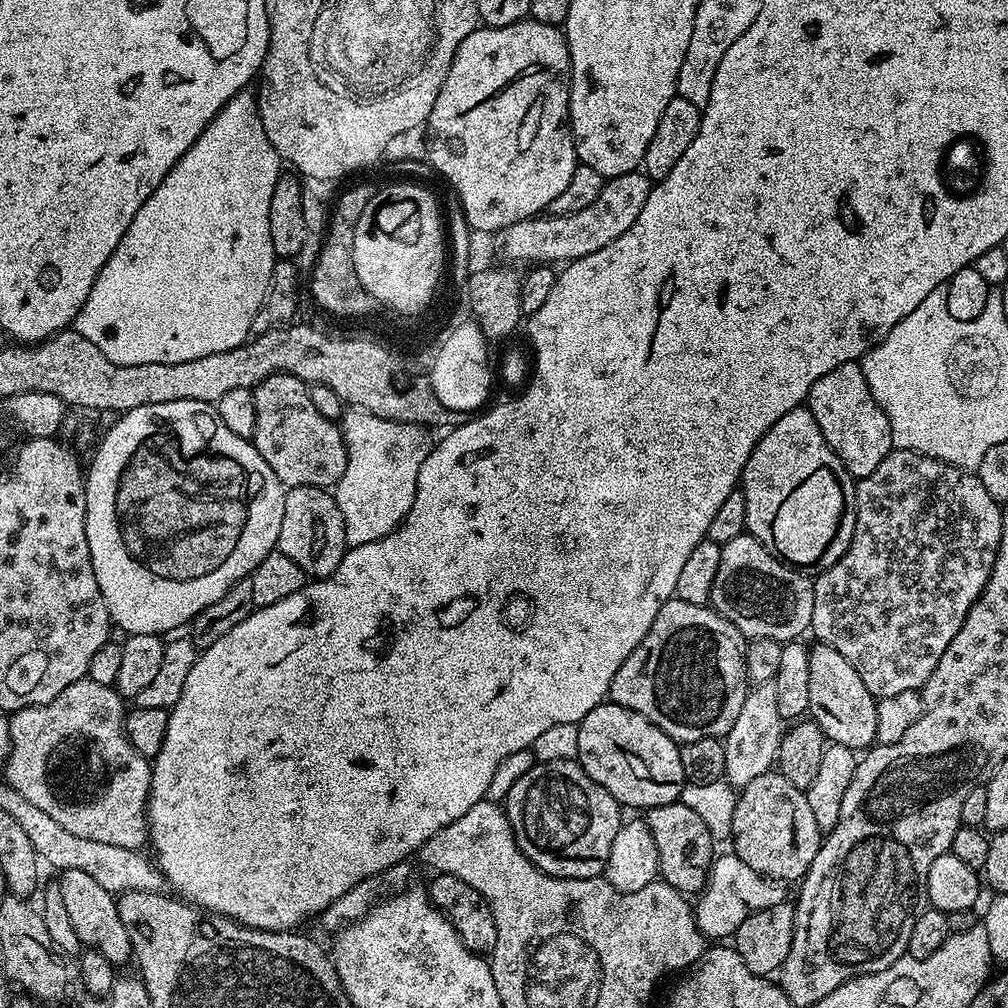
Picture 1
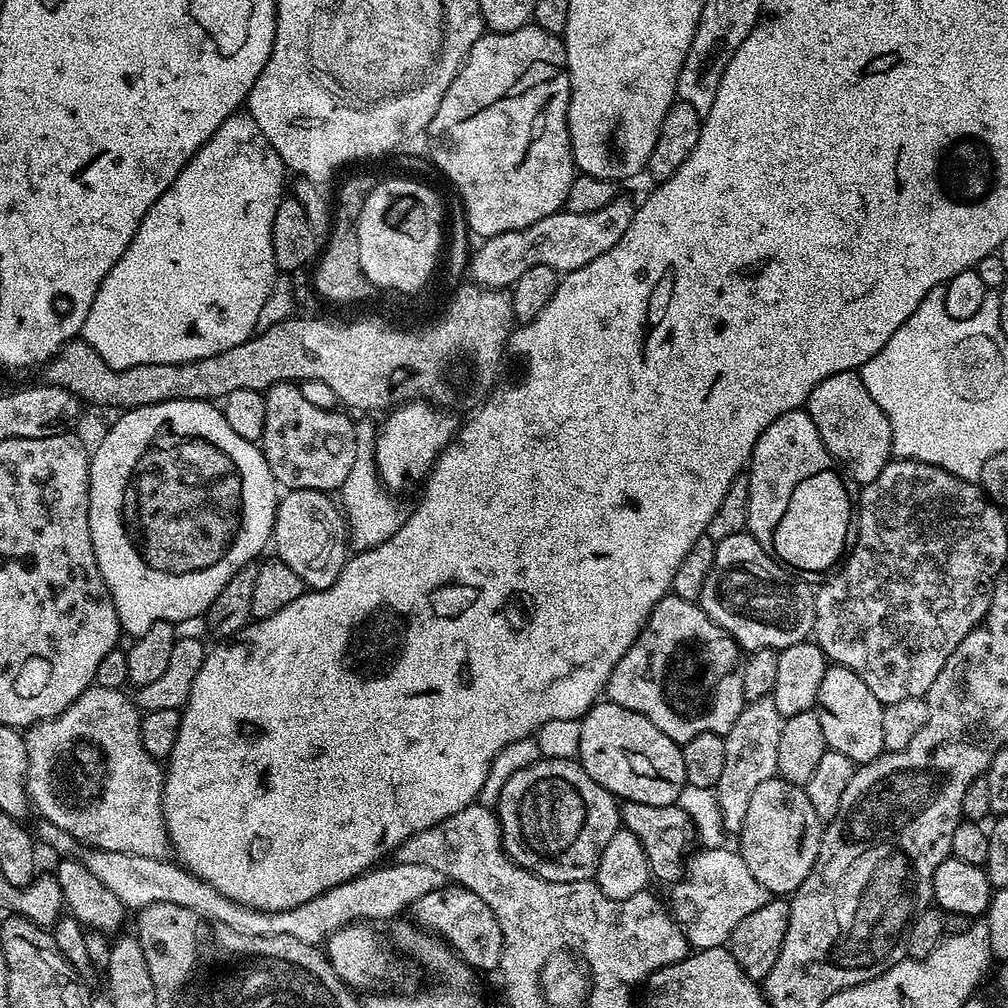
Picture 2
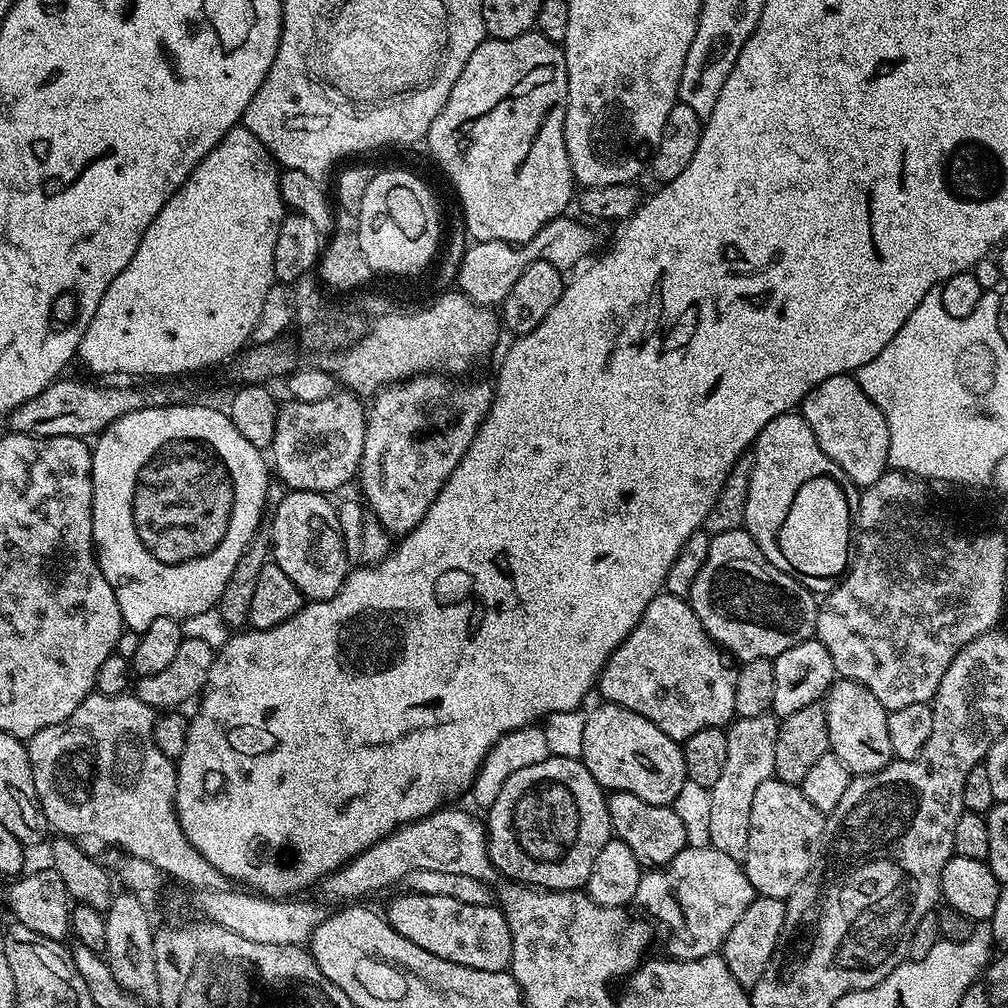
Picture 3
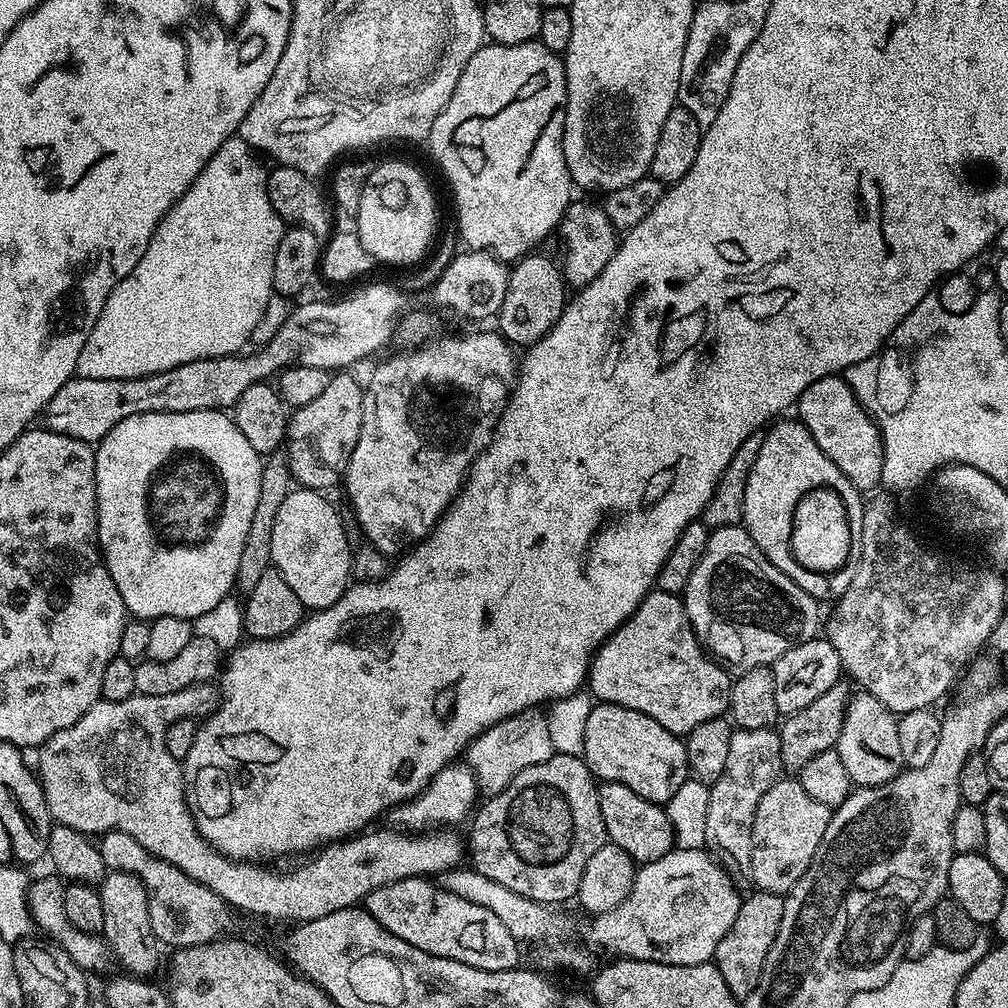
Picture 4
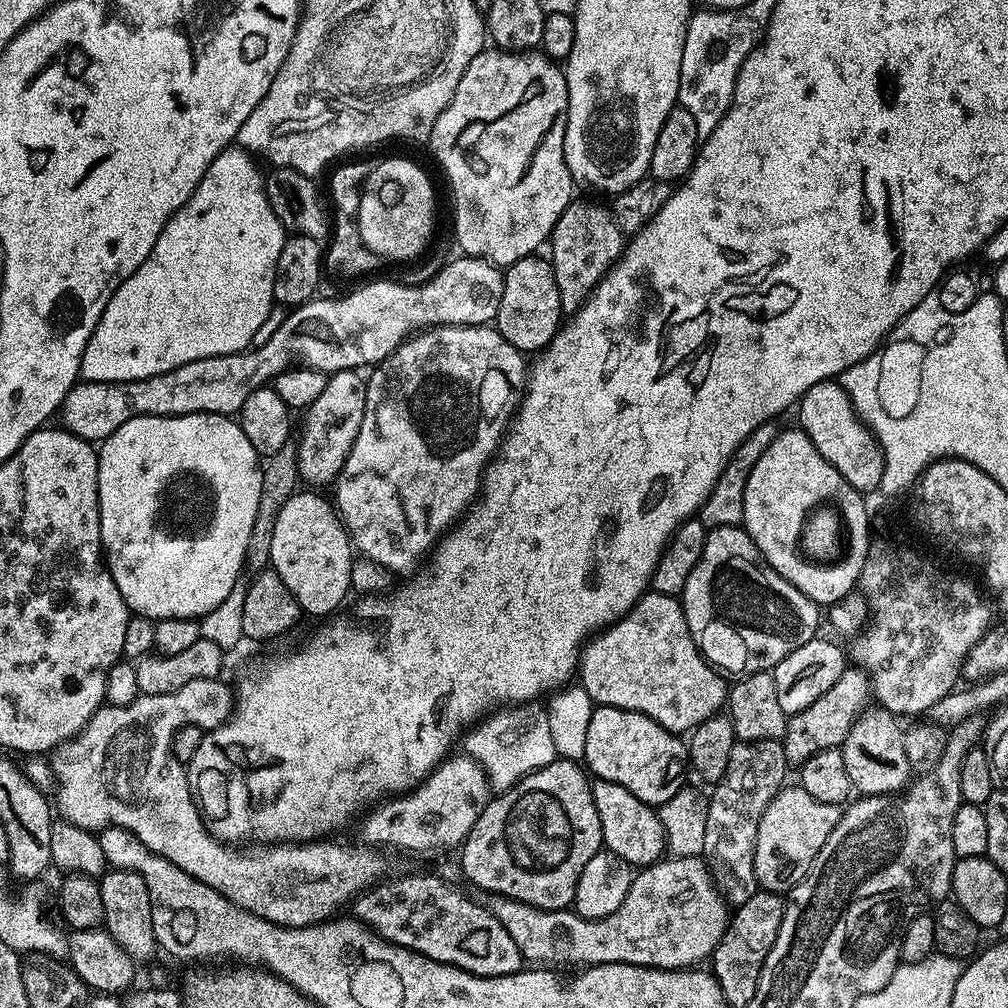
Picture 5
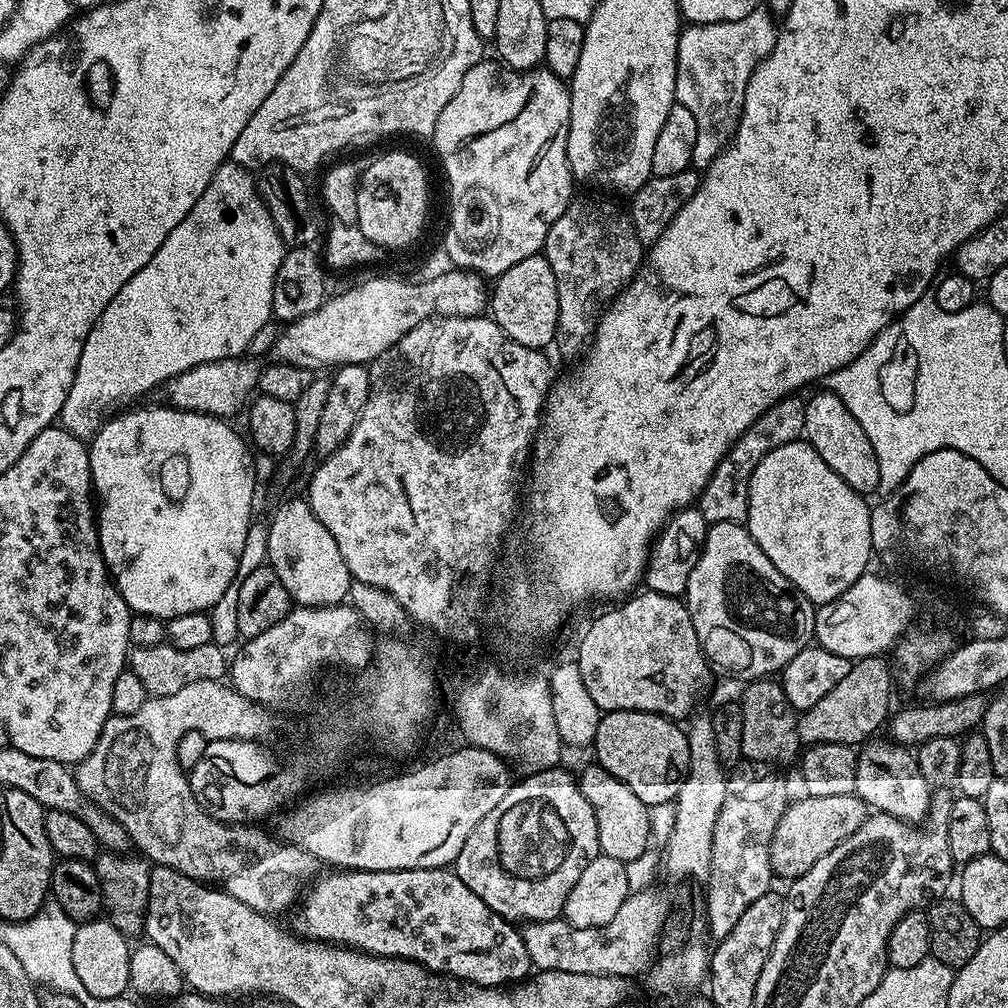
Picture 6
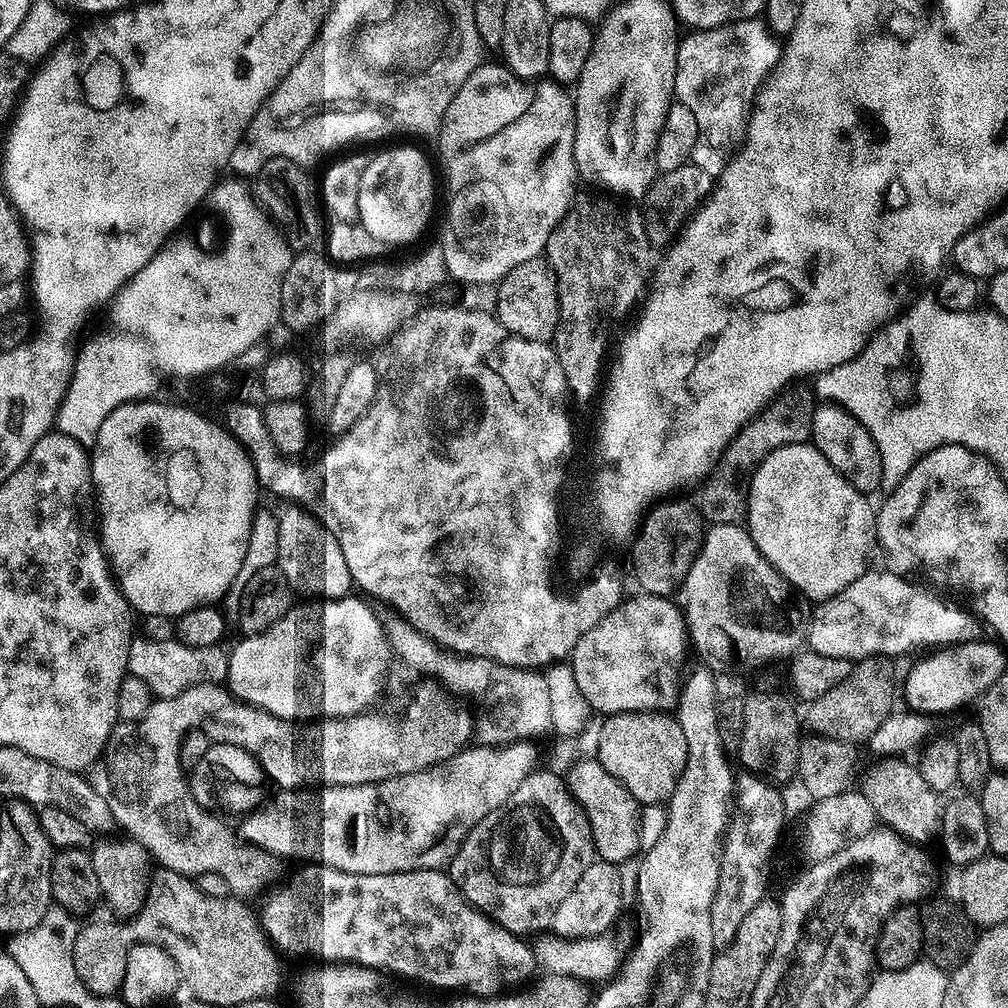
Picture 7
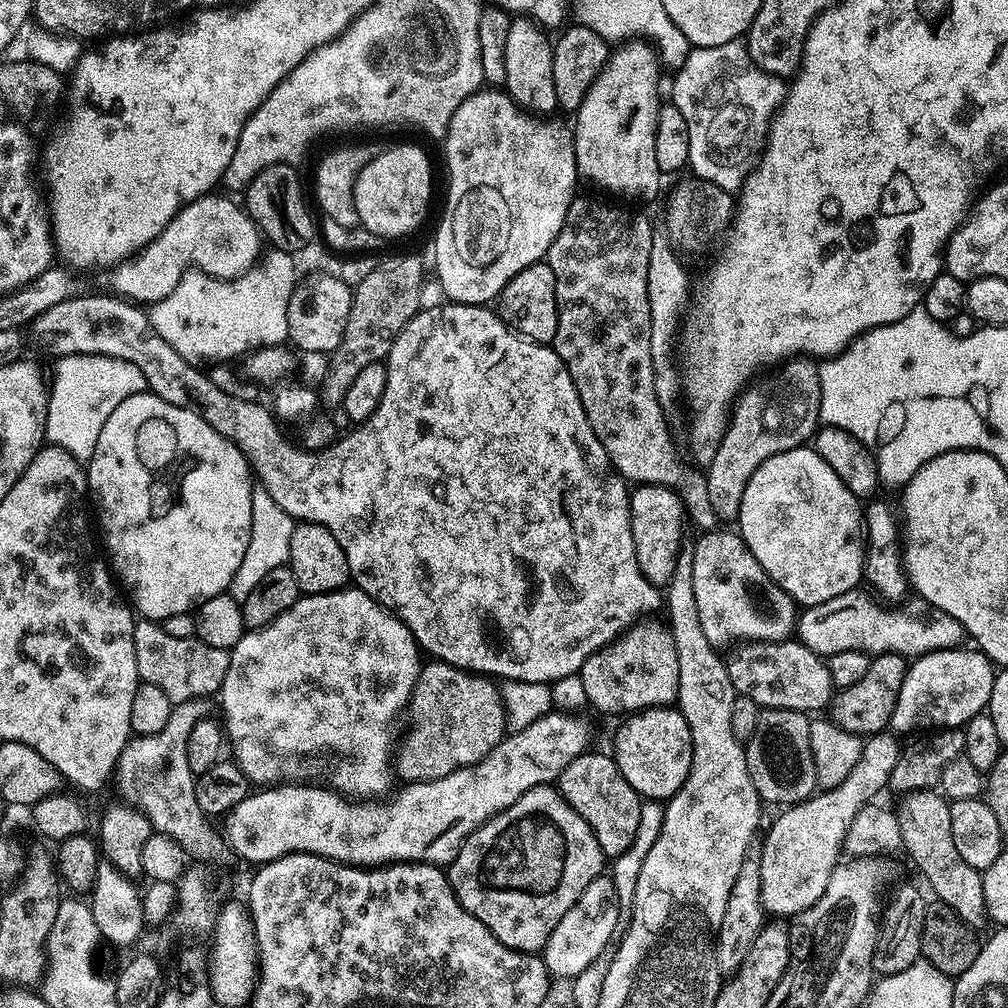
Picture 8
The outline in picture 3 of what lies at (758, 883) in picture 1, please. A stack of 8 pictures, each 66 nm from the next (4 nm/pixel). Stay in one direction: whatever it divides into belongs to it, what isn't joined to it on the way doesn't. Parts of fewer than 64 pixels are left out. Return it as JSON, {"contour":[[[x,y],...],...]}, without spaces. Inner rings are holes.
{"contour":[[[709,846],[683,848],[669,864],[645,871],[638,882],[635,903],[641,904],[657,925],[665,924],[672,931],[668,940],[669,957],[693,960],[723,949],[726,934],[730,934],[734,922],[742,918],[753,898],[741,861]]]}

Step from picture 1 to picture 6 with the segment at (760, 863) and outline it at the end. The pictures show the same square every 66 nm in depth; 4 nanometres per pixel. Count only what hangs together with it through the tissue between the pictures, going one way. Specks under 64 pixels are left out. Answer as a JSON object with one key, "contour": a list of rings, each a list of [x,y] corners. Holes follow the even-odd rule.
{"contour":[[[855,794],[834,798],[805,795],[803,799],[793,799],[789,803],[768,847],[773,877],[780,879],[781,876],[785,882],[800,879],[806,870],[810,870],[810,866],[814,866],[814,862],[818,862],[818,858],[822,858],[822,854],[830,854],[838,842],[854,834],[854,830],[858,830],[866,818],[866,805]]]}

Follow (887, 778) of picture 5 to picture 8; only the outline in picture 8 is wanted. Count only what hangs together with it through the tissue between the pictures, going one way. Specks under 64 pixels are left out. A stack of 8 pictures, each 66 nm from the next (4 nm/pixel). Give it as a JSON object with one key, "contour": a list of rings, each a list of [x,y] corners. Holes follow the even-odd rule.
{"contour":[[[912,790],[901,802],[896,812],[896,823],[900,840],[908,851],[916,868],[928,879],[932,896],[954,910],[974,929],[983,929],[986,924],[981,869],[969,866],[954,846],[954,834],[950,834],[949,801],[936,790]]]}

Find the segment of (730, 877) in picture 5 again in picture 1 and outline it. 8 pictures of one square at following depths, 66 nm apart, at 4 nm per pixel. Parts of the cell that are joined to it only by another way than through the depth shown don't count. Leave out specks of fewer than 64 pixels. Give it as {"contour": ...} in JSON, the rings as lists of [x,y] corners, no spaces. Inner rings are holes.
{"contour":[[[775,680],[758,684],[748,689],[746,702],[734,718],[728,735],[723,737],[726,750],[726,770],[724,775],[733,789],[745,788],[754,778],[766,774],[776,764],[776,755],[780,752],[780,740],[786,731],[785,721],[778,714],[778,690]]]}

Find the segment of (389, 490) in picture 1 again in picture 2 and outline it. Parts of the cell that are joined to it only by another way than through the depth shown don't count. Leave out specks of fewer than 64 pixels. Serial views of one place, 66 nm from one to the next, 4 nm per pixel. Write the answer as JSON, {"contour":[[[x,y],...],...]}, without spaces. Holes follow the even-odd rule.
{"contour":[[[362,422],[356,424],[354,466],[350,466],[350,474],[343,488],[338,492],[339,499],[342,501],[342,515],[346,521],[346,540],[353,553],[377,548],[382,546],[382,542],[394,538],[396,531],[404,524],[406,515],[405,509],[402,510],[396,505],[396,500],[392,497],[395,495],[381,480],[380,472],[376,468],[377,435],[375,427],[371,428],[370,425],[362,424]]]}

